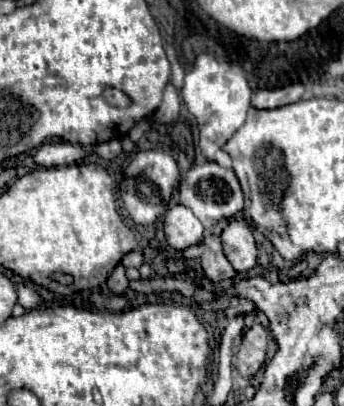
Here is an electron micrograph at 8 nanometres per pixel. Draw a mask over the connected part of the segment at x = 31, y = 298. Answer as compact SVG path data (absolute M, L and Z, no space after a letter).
M19 283L17 285L17 295L19 295L19 305L27 311L35 309L35 305L41 301L41 297L37 295L37 291L29 285L29 283Z

